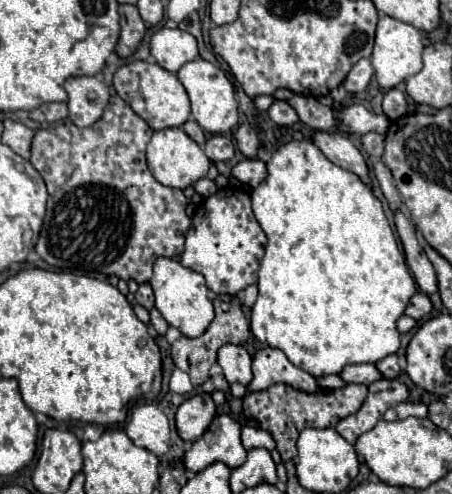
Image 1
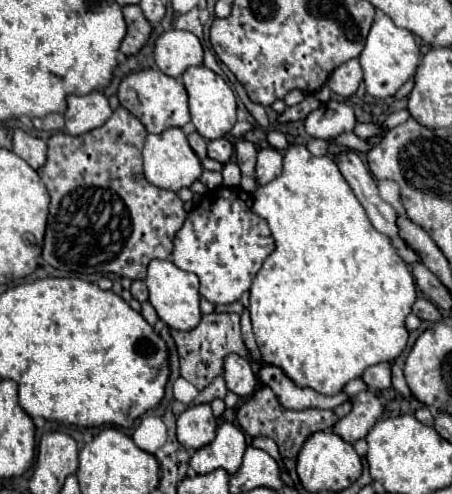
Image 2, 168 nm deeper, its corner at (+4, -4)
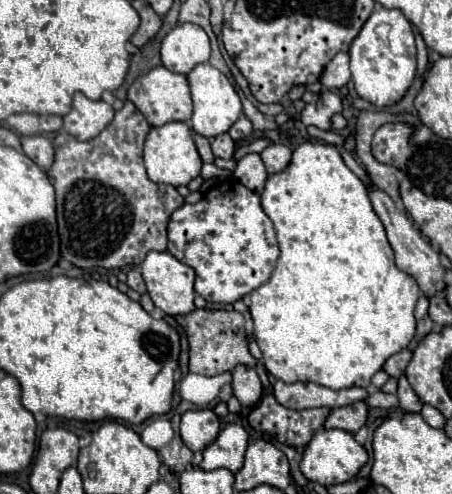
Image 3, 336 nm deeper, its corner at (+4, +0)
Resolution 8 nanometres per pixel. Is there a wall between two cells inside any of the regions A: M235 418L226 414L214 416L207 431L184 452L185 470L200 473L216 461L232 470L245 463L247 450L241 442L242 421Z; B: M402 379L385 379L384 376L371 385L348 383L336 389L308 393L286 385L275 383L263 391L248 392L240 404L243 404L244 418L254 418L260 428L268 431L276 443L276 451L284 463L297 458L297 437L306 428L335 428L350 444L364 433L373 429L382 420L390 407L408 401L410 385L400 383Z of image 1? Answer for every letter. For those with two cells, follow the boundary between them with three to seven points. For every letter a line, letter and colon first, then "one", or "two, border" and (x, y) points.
A: one
B: two, border (368, 386), (365, 399), (361, 405), (355, 412), (342, 418), (335, 425), (335, 428)

